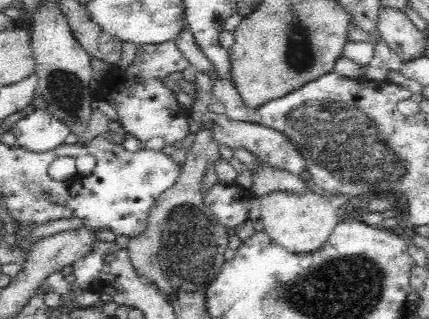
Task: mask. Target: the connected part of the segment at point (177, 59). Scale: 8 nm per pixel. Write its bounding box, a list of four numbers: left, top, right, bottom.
[105,40,191,150]

